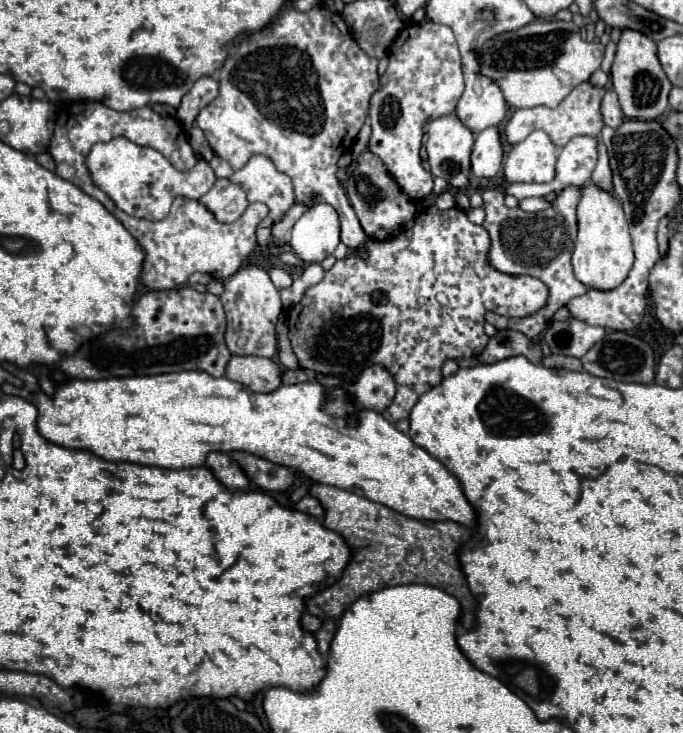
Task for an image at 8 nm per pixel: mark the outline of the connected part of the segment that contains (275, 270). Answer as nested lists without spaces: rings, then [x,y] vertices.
[[[271,265],[269,267],[269,275],[271,275],[271,281],[273,281],[273,285],[277,289],[285,289],[285,287],[289,287],[293,283],[291,275],[283,267],[279,267],[279,265]]]

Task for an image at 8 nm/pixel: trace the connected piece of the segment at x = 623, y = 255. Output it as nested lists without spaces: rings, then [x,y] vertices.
[[[597,183],[581,187],[581,201],[577,205],[577,239],[573,249],[575,277],[593,289],[613,289],[625,281],[633,265],[631,237],[621,201],[613,191],[601,189]]]

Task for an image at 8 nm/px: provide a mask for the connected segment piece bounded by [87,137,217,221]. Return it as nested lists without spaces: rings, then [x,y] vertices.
[[[117,137],[109,143],[97,143],[87,157],[87,167],[93,175],[93,181],[113,199],[117,209],[125,211],[131,217],[149,221],[161,221],[163,217],[167,217],[169,207],[177,195],[199,199],[217,181],[213,169],[203,159],[199,159],[193,169],[183,173],[177,171],[159,151],[139,147],[125,137]]]

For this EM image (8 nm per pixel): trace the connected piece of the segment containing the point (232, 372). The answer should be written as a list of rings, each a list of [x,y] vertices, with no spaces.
[[[231,355],[225,375],[255,393],[271,393],[281,385],[281,369],[273,359],[267,357]]]

